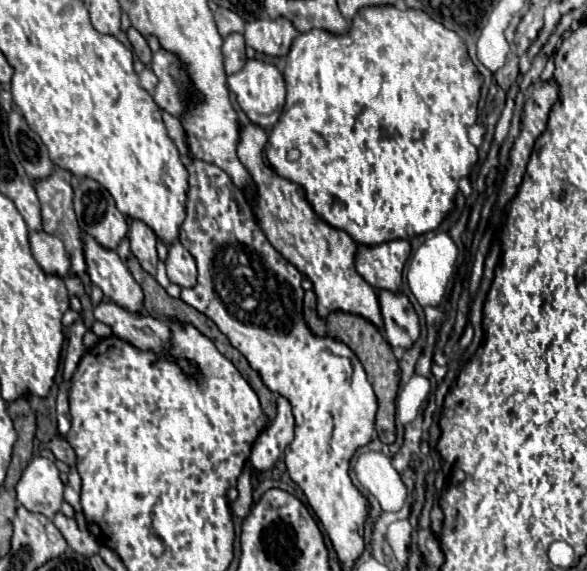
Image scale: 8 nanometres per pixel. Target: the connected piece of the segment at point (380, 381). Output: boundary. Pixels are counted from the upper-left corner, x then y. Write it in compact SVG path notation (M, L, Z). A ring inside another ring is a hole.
M312 290L306 292L304 296L304 318L308 322L308 326L312 328L312 332L316 336L332 336L332 338L340 338L342 342L346 342L352 352L360 358L368 380L376 392L378 398L378 412L376 412L376 432L378 438L386 444L394 442L394 432L396 432L396 424L394 424L394 402L396 402L396 392L398 392L398 382L400 382L400 368L398 368L398 360L392 354L392 346L384 340L384 334L366 318L358 316L358 314L348 314L348 312L332 312L326 318L320 318L316 312L316 296Z

